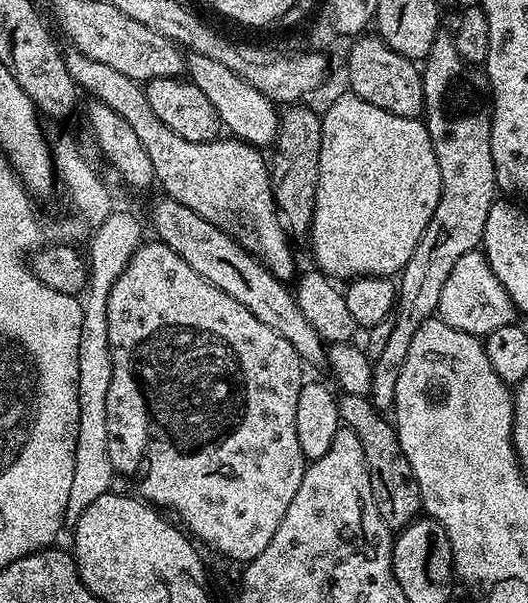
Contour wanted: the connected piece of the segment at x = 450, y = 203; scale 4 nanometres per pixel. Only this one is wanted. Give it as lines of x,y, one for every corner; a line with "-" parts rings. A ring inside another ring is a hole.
437,34
431,53
422,63
424,77
422,122
430,133
430,141
434,145
434,157
438,157
438,173
442,173
442,193
438,197
438,209
434,209
434,217
430,217
430,225
426,225
426,233
422,233
418,245
414,245
414,253
410,253
410,261
406,261
404,270
399,272
396,305
390,319
392,328
389,329
388,336
380,347
384,355
403,357
406,353
410,353
410,341
414,341
414,333
418,333
418,328
437,314
442,297
442,285
446,285
446,277
450,277
455,263
466,253
481,246
486,229
486,213
498,199
494,157
490,153
492,89
488,85
487,74
460,54
456,48
456,40
451,34
444,34

